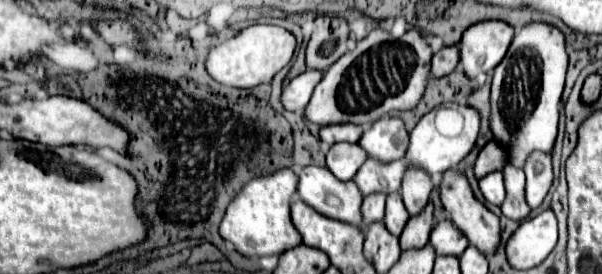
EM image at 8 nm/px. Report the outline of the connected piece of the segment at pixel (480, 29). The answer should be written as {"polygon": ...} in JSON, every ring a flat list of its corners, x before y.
{"polygon":[[484,20,478,24,472,24,464,36,462,36,462,48,460,48,460,62,466,72,466,76,476,78,480,72,490,72,500,64,504,58,510,42,514,36,514,28,502,20]]}

